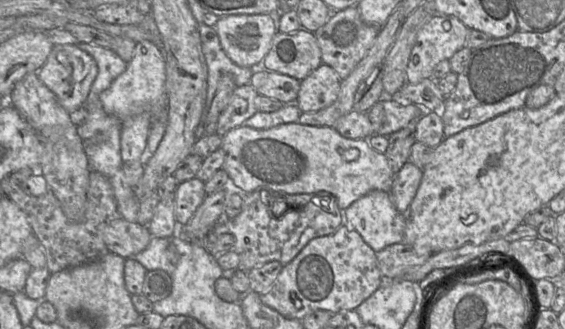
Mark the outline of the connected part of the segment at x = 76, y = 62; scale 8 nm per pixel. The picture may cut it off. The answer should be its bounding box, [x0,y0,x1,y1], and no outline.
[37,44,97,115]

